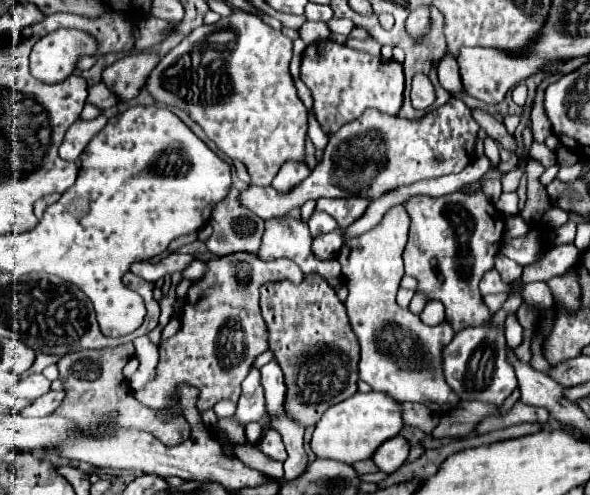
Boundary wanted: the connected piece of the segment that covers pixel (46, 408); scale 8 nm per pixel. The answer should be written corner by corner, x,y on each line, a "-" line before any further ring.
48,392
44,396
40,396
38,400
34,400
30,406
26,406
20,414
22,416
50,416
56,412
56,408
62,404
64,400
64,392

